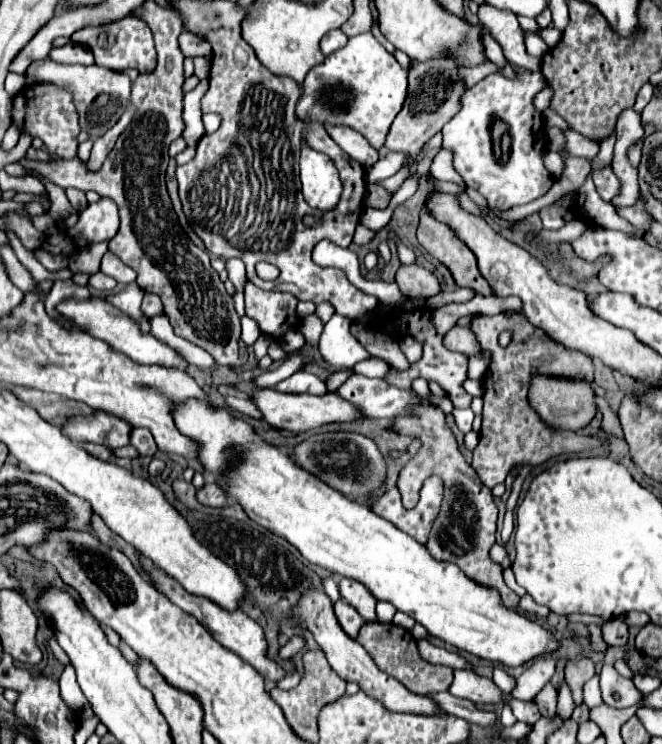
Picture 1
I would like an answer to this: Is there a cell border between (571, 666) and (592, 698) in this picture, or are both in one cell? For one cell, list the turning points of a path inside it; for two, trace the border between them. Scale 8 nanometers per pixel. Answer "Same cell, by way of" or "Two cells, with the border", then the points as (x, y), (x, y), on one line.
Two cells, with the border (583, 704), (584, 685), (589, 680), (591, 680), (595, 676), (595, 674)

